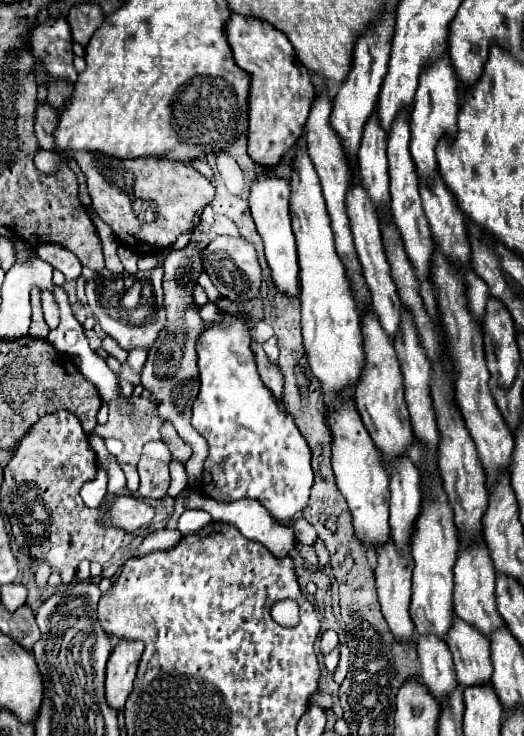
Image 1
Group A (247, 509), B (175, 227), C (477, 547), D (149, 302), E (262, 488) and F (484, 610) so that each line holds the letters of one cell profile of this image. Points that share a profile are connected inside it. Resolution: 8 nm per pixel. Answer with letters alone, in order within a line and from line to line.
A
B
C F
D
E

